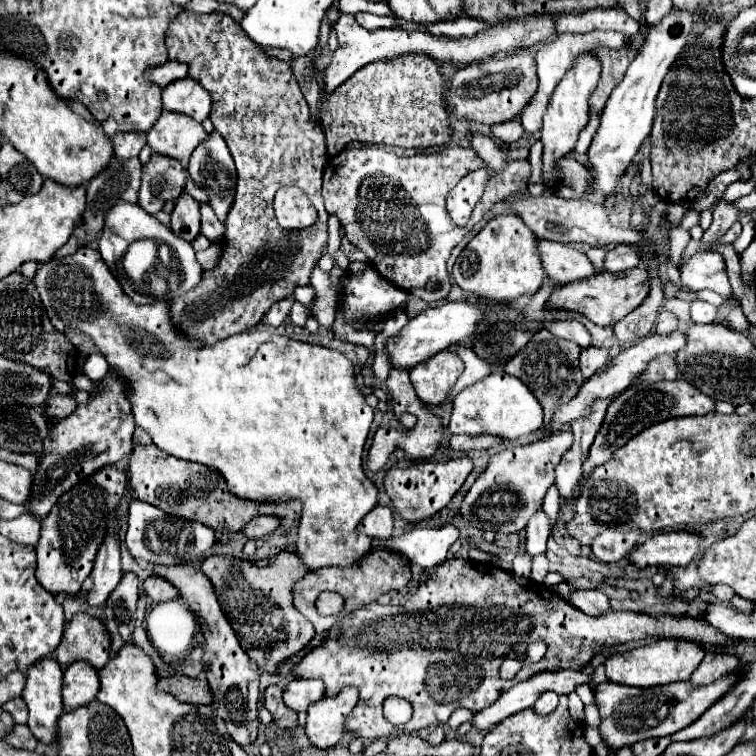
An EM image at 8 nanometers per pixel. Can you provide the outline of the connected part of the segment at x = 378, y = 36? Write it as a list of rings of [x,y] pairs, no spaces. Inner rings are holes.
[[[541,13],[541,15],[527,15],[523,19],[511,19],[499,25],[493,25],[485,31],[475,33],[473,37],[437,37],[421,31],[405,31],[405,29],[375,29],[367,31],[363,29],[353,15],[341,15],[335,31],[339,35],[339,47],[335,51],[335,57],[331,57],[329,67],[323,71],[323,81],[325,81],[325,91],[333,91],[339,87],[339,83],[345,83],[355,71],[361,67],[373,63],[373,61],[393,61],[401,55],[417,53],[417,55],[427,55],[435,61],[451,61],[451,63],[463,63],[471,65],[477,61],[483,61],[495,53],[505,53],[511,55],[513,49],[523,49],[531,47],[535,43],[543,43],[551,37],[555,37],[555,21],[561,17],[561,13]]]

